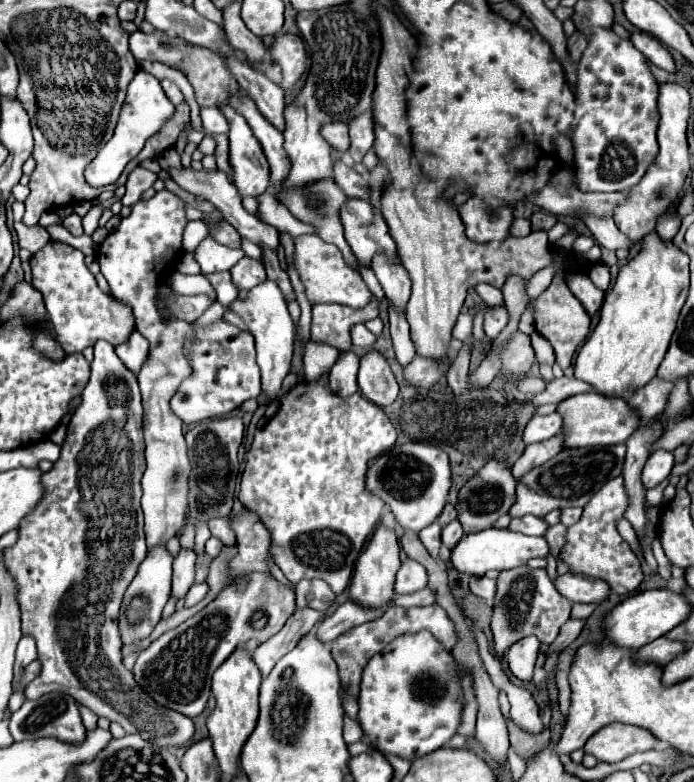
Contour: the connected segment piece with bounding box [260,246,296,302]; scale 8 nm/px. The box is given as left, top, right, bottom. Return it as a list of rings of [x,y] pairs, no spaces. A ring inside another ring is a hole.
[[[260,246],[260,248],[262,248],[262,262],[264,262],[264,268],[266,268],[268,278],[274,280],[274,282],[280,286],[280,290],[284,292],[284,296],[286,296],[288,302],[294,300],[296,296],[294,296],[292,284],[290,284],[290,280],[288,280],[288,274],[280,268],[280,262],[278,262],[276,252],[274,252],[274,250],[266,250],[266,246]]]

